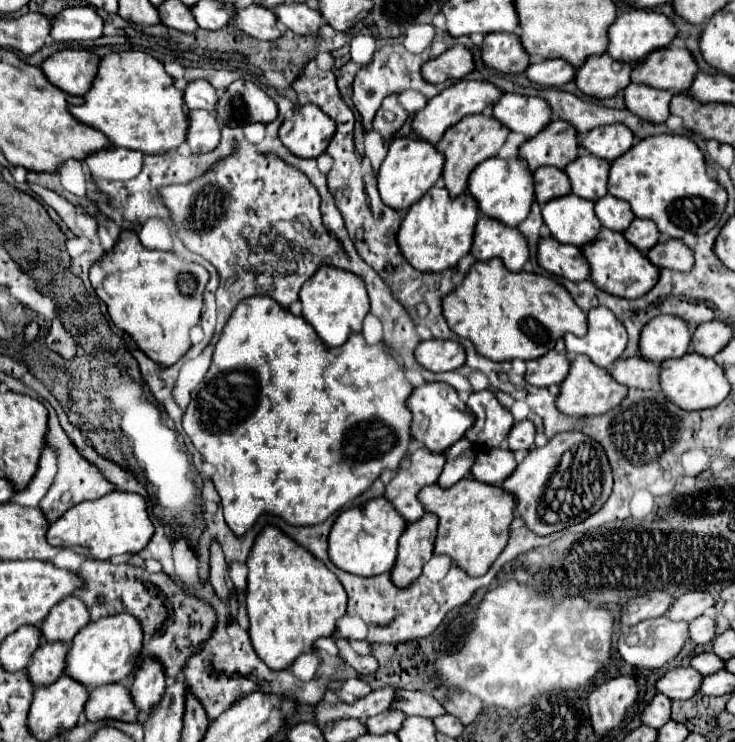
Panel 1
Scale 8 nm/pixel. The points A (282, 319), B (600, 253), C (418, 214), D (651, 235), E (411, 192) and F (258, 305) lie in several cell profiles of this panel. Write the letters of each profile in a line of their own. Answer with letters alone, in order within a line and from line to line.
A F
B
C
D
E

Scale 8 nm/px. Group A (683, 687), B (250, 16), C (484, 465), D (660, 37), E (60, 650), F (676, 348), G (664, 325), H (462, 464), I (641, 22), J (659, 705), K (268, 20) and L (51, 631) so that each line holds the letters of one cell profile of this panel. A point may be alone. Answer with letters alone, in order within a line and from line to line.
A
B K
C
D I
E
F G
H
J
L

